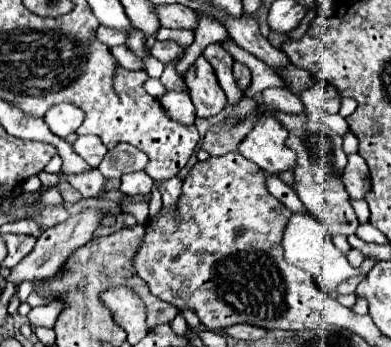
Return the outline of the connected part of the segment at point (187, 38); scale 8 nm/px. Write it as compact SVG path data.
M161 27L157 33L157 40L173 40L177 42L184 51L193 43L194 33L185 29L169 29Z

